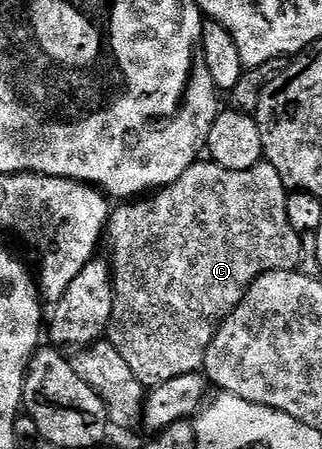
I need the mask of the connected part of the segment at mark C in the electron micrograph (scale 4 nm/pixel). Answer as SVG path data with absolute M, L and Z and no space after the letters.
M198 162L192 164L174 184L154 191L148 198L118 203L121 205L118 208L116 205L110 211L107 244L109 240L109 248L113 251L113 317L107 329L107 339L115 346L115 350L119 350L119 354L123 354L127 366L131 366L135 378L139 378L139 382L145 385L146 389L158 388L163 382L171 382L171 378L179 378L183 374L201 372L205 367L207 346L211 346L217 328L221 321L235 310L235 306L243 302L249 287L268 272L291 272L300 269L302 233L297 232L295 226L291 226L291 222L287 222L288 197L289 192L283 178L279 178L279 170L275 170L275 166L270 164L262 162L251 166L251 170L227 170L212 162Z

